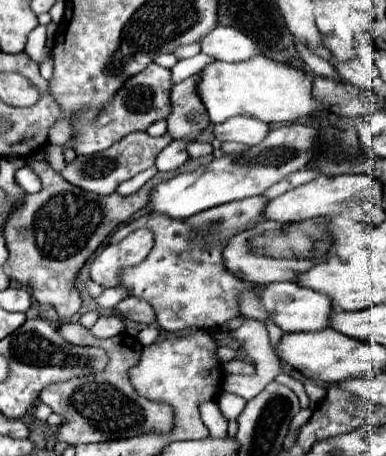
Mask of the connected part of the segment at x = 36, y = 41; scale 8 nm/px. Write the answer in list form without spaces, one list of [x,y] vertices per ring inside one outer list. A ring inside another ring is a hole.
[[[39,25],[35,31],[31,31],[29,41],[27,41],[27,47],[25,47],[25,53],[27,53],[35,63],[39,63],[39,65],[43,63],[43,59],[45,59],[45,55],[47,55],[45,31],[47,31],[45,25]]]

